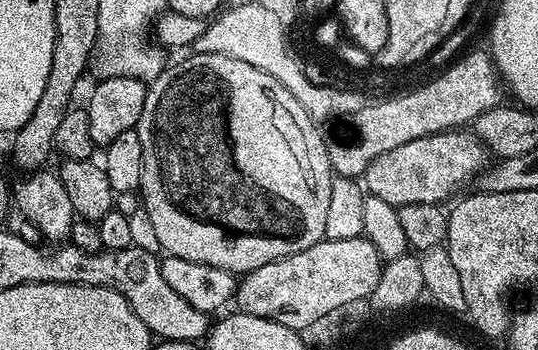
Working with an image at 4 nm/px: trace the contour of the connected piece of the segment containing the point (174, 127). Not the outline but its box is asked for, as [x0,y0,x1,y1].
[137,51,335,274]

